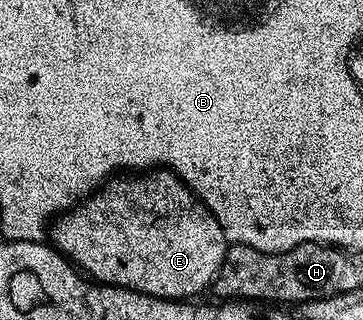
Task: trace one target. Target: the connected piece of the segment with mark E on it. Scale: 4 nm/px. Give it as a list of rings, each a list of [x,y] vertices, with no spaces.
[[[153,169],[144,177],[113,177],[100,188],[99,193],[94,193],[88,199],[77,204],[71,211],[64,212],[52,220],[51,223],[52,246],[55,247],[66,259],[72,261],[88,278],[114,287],[126,287],[132,291],[138,291],[140,295],[154,295],[160,299],[180,299],[182,301],[192,300],[200,291],[208,292],[214,279],[217,278],[219,269],[223,265],[223,257],[227,240],[219,221],[204,207],[189,190],[189,186],[168,169]]]

